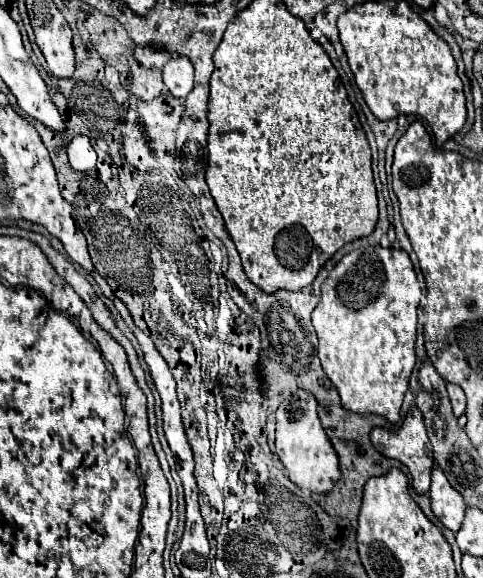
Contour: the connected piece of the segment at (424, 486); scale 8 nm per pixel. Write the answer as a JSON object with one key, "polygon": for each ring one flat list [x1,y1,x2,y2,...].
{"polygon":[[412,407,408,411,402,427,396,433,392,433,388,429,382,429,382,427,374,427,370,431,370,441,372,441,372,445,378,453,382,453,384,457,390,457,390,459,398,459,408,467,408,471,412,475,412,487,418,495,424,495,430,489,430,471,432,471,432,465,434,465,432,447,428,443,426,431,424,431,424,419,422,419,422,415,416,407]]}

